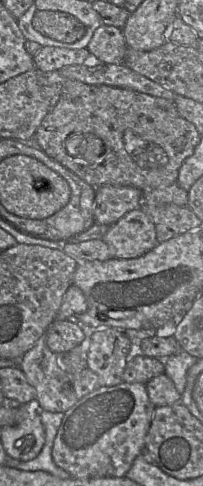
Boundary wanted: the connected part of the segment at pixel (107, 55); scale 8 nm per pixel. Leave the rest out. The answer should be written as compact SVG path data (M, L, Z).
M102 24L95 30L87 49L95 62L124 63L126 42L122 28Z

